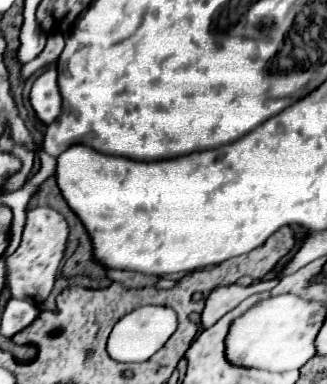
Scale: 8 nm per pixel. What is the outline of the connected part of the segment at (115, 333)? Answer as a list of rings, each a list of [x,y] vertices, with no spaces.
[[[154,306],[136,308],[114,324],[108,336],[106,350],[110,358],[116,362],[144,362],[166,344],[166,340],[176,332],[176,326],[178,322],[174,310],[154,310]]]

